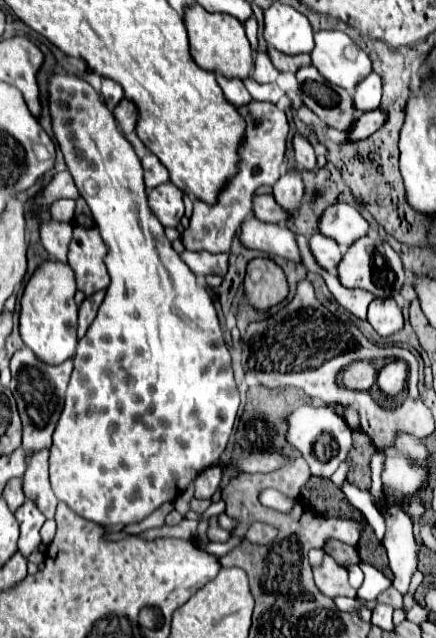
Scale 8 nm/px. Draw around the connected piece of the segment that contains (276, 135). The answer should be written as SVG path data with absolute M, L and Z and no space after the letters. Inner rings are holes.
M251 102L243 108L239 108L247 122L245 130L245 144L241 146L241 166L239 174L217 200L217 206L207 206L201 200L193 202L193 216L189 220L187 230L181 234L181 242L187 250L207 250L211 254L223 254L229 252L231 240L235 236L235 230L241 226L245 216L251 212L251 198L255 190L261 184L273 186L277 178L281 176L281 166L285 160L285 142L287 142L287 116L281 112L275 104L269 102Z

